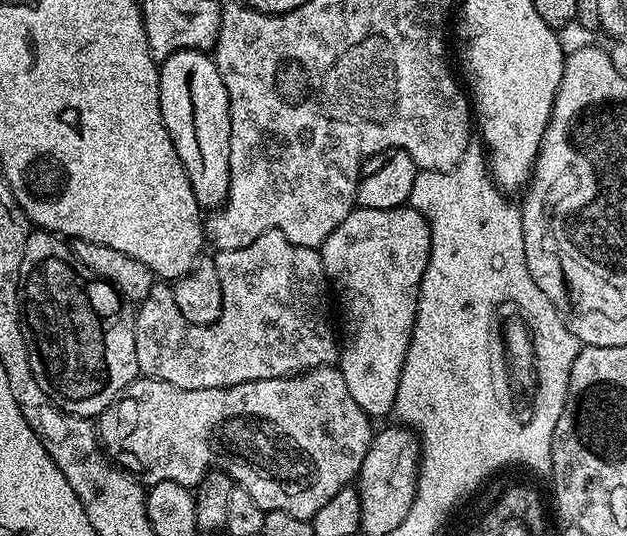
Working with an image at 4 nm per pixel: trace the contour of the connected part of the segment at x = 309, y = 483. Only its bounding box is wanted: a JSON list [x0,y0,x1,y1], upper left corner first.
[96,366,376,519]

